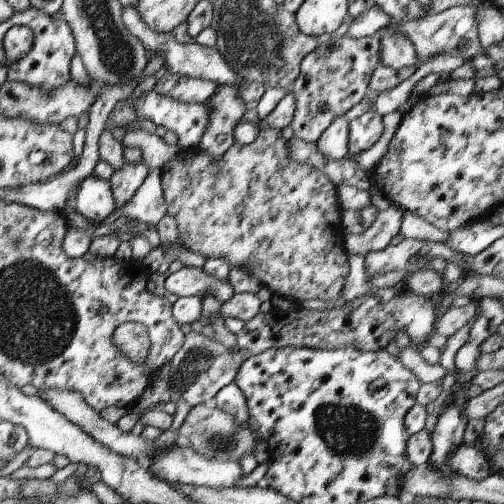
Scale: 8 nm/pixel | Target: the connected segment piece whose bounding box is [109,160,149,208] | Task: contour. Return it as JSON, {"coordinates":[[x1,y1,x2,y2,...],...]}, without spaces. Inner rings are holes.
{"coordinates":[[143,160,137,166,131,166,125,162,125,166,113,174,113,178,109,180,109,186,115,200,115,208,123,208,131,200,131,196,141,186,147,174,149,174,149,168,143,164]]}

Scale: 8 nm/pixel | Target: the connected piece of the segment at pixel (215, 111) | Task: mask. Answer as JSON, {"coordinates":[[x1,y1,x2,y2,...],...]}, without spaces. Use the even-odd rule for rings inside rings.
{"coordinates":[[217,86,213,96,205,102,205,108,209,118,197,148,207,152,211,160,217,162,223,152,233,146,233,128,239,124,247,108,241,102,239,86]]}

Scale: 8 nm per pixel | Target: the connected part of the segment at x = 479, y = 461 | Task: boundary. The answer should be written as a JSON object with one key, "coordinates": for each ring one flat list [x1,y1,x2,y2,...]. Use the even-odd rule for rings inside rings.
{"coordinates":[[465,442,449,456,449,468,453,474,465,476,475,482,485,480,493,472,485,452,475,450,475,446,465,444]]}

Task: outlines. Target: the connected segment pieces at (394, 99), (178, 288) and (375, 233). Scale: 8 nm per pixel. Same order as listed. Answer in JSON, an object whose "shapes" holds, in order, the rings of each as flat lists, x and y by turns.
{"shapes":[[[437,56,437,58,431,58,425,64,417,66,417,70,411,74,411,78,403,80,399,86,395,86,389,92,377,94,373,98,371,110,377,112,379,116,385,116,389,112,395,112,399,106,403,106,407,102,407,98,411,98,411,90,413,90,415,82,419,82,421,78,425,78,429,72,451,74,455,68,461,68,463,64,465,64,465,60,461,56]],[[181,268,165,278,165,290,179,298,207,298,213,296,221,304,233,296,229,280,219,280,203,268]],[[391,204,387,210,379,212,375,222,361,234,345,234,343,250,347,256,359,254,367,256,369,252,381,252,391,244,391,240,399,234,403,220,403,210]]]}

